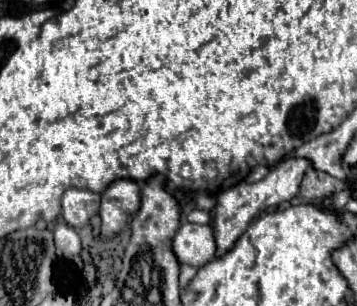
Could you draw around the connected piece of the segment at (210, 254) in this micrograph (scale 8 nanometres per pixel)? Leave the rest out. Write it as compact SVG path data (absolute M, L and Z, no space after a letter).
M184 223L172 239L172 251L180 265L190 265L194 269L204 267L214 259L216 253L212 227Z

